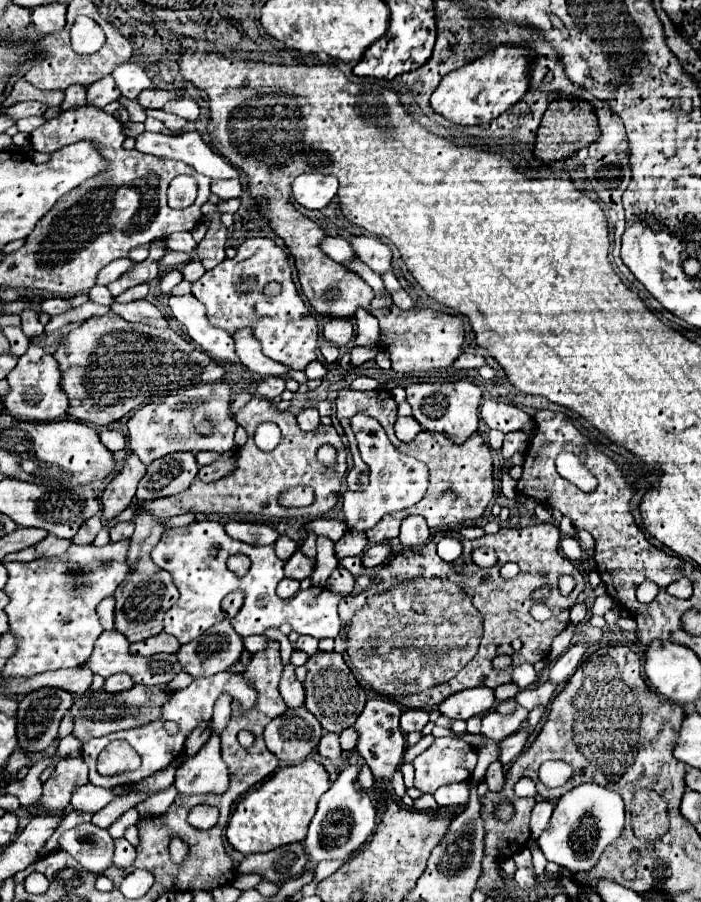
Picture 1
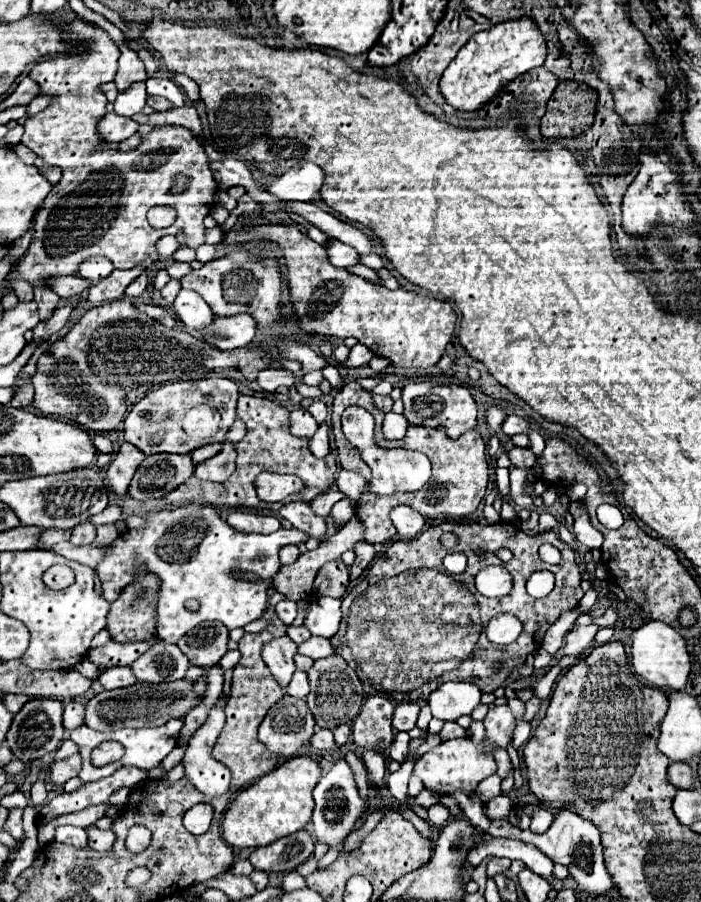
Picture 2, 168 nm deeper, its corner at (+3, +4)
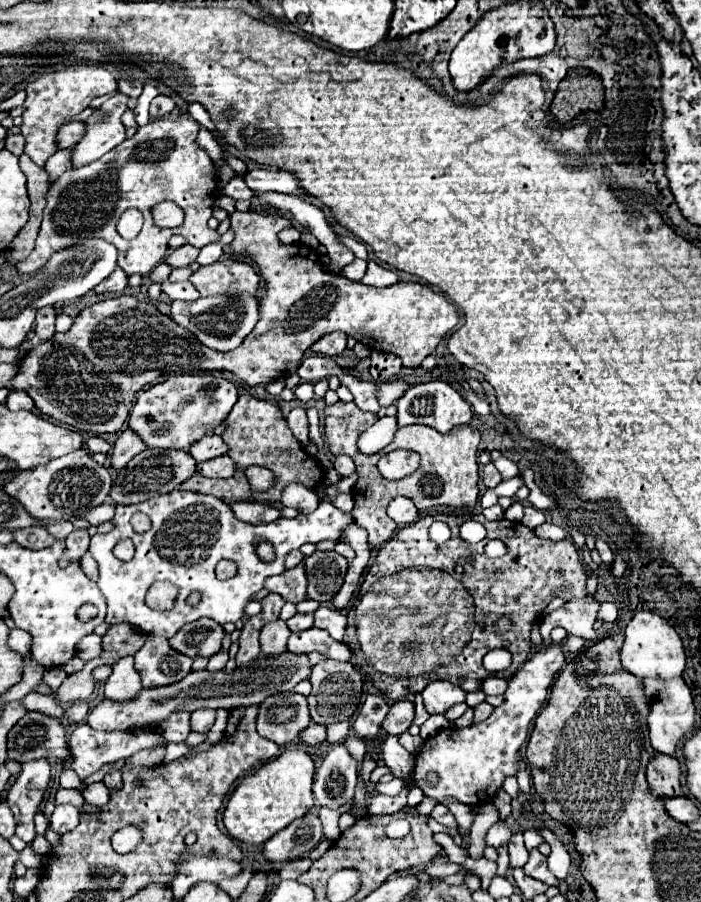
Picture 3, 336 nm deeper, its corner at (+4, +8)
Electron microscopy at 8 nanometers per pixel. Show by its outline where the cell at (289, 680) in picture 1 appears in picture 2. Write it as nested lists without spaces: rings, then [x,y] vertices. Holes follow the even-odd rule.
[[[287,636],[267,642],[261,650],[265,664],[269,666],[271,674],[283,688],[287,688],[287,684],[291,682],[291,676],[295,672],[295,664],[293,664],[295,652],[297,652],[297,644],[291,642],[291,638],[287,638]]]

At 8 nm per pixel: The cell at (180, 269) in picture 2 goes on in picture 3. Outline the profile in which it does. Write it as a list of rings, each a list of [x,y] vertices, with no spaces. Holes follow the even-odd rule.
[[[160,262],[156,268],[154,268],[154,272],[150,274],[150,278],[154,280],[154,282],[164,282],[168,276],[170,276],[170,272],[172,272],[174,268],[170,266],[170,264],[166,264],[166,262]]]

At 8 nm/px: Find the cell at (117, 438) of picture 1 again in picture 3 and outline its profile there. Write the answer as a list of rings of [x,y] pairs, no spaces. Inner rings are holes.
[[[90,436],[86,446],[88,446],[90,452],[104,452],[104,454],[110,452],[110,444],[104,438],[100,438],[100,436]]]

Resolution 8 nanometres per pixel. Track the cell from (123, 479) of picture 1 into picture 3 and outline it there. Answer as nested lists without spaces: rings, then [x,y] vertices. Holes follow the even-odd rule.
[[[130,428],[122,430],[120,436],[118,436],[118,440],[116,440],[116,444],[114,444],[112,456],[110,456],[112,466],[114,466],[116,470],[122,470],[122,468],[124,468],[136,454],[140,454],[142,450],[146,450],[146,444],[142,444],[140,438],[138,438]]]

